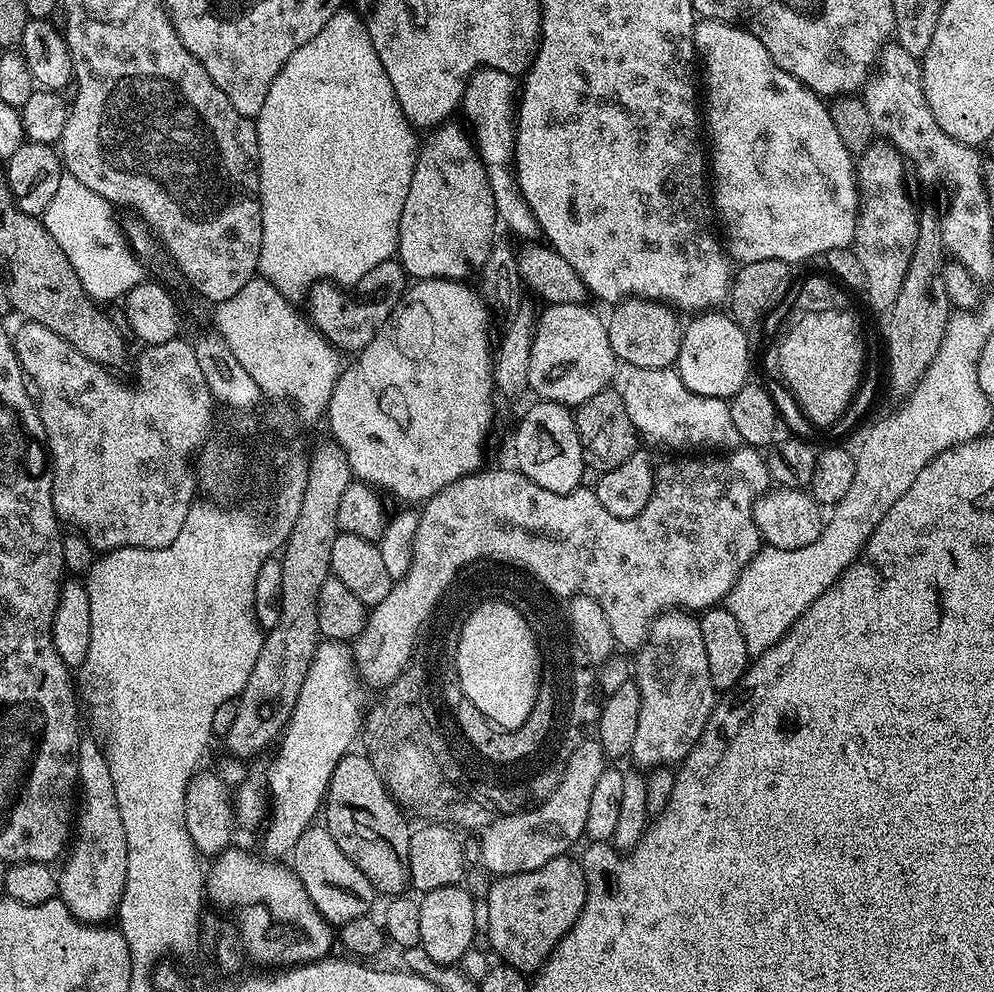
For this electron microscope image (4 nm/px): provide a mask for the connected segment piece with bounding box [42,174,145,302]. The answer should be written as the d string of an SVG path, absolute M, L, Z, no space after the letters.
M64 175L58 182L58 190L42 217L46 230L62 246L62 254L70 258L78 282L92 301L116 300L128 295L130 289L145 279L145 265L124 239L121 225L114 220L113 205L103 200L90 186L82 186L78 178Z

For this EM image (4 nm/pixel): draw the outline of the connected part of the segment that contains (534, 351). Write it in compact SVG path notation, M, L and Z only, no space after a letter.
M549 304L543 309L545 312L539 313L536 320L536 333L532 335L532 349L530 350L530 374L528 375L528 387L541 400L549 400L550 402L558 402L559 404L567 404L569 406L579 406L586 403L590 398L594 398L594 394L605 391L609 387L608 384L612 380L612 375L616 372L618 361L614 350L610 346L610 338L608 337L607 323L596 312L591 312L588 306L584 304Z

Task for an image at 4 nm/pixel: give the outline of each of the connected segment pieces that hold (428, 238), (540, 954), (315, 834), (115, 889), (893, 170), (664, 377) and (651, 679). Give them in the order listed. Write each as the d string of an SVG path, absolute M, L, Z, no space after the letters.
M448 122L435 129L428 141L421 143L416 158L414 178L410 178L410 194L406 194L406 206L402 210L402 222L398 226L396 256L404 271L413 281L458 280L479 273L480 267L490 258L497 243L496 207L494 190L486 178L484 164L476 152L475 143L467 131Z
M565 854L522 874L510 874L493 879L488 888L488 940L499 959L525 974L535 974L544 967L562 938L576 926L588 897L588 880L579 859Z
M324 826L307 828L302 838L294 842L290 867L302 882L310 902L314 902L318 914L329 924L339 926L373 911L372 903L378 899L376 887L362 870L358 870L358 866L354 866L354 862L350 862L350 858L346 858L346 854L342 854L342 850L338 850L337 843Z
M88 734L81 735L76 761L78 811L74 816L74 839L63 861L64 869L58 872L58 896L79 920L100 924L115 917L126 886L126 830L122 830L122 814L118 810L118 797L114 795L114 778L110 778L110 762L106 762L99 741L91 740Z
M873 142L858 158L860 217L854 251L866 272L863 291L868 295L868 304L881 314L892 311L910 266L910 254L914 254L914 242L918 242L920 217L904 186L904 172L906 176L906 165L899 152L886 142Z
M640 367L629 373L620 393L630 422L634 423L637 435L643 441L677 452L730 450L741 443L727 401L694 394L673 367Z
M684 610L665 612L649 628L647 641L635 660L634 683L640 688L640 717L630 760L640 770L679 765L700 739L718 703L718 689L710 682L699 619Z

